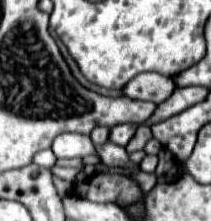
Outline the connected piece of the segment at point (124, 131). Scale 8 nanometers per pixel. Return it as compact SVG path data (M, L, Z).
M118 124L114 128L110 128L110 142L118 144L118 146L126 146L130 142L130 138L134 136L136 126L134 124Z

